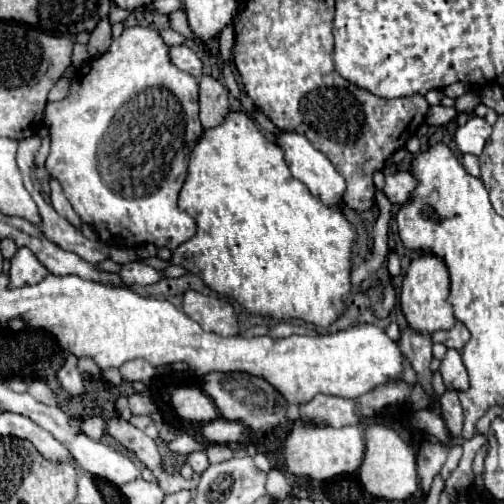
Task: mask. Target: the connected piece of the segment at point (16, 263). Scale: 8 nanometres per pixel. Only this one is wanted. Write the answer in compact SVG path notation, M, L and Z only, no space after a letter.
M20 247L16 255L10 259L10 289L22 287L22 285L36 285L48 275L48 269L34 257L34 253L26 247Z

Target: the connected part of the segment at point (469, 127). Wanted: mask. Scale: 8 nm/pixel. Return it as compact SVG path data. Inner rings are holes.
M474 115L466 121L466 125L458 127L458 131L454 135L454 141L456 141L456 145L462 153L480 155L486 139L490 137L490 133L492 133L492 127L484 119Z

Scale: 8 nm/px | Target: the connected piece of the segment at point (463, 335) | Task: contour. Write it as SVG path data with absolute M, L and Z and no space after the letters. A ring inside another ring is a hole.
M456 321L454 327L448 329L448 331L434 331L432 333L432 341L444 343L446 347L452 347L452 349L458 349L458 351L466 345L468 339L470 339L470 331L460 321Z

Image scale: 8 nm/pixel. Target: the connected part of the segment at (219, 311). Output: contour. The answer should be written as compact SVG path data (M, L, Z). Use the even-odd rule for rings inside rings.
M196 291L184 293L184 313L198 321L198 325L206 331L218 335L238 335L238 321L234 315L234 307L226 299L208 297Z

